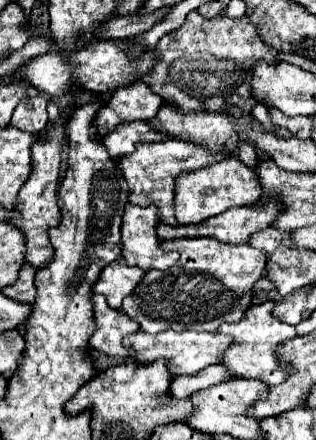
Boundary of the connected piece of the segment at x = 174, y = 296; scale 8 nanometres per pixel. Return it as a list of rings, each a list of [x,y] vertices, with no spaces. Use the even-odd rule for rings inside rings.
[[[216,238],[164,240],[164,248],[180,254],[176,266],[168,272],[150,270],[122,306],[122,312],[150,334],[166,330],[216,332],[224,322],[242,320],[252,304],[252,286],[268,274],[270,266],[266,252],[248,244],[224,244]]]

